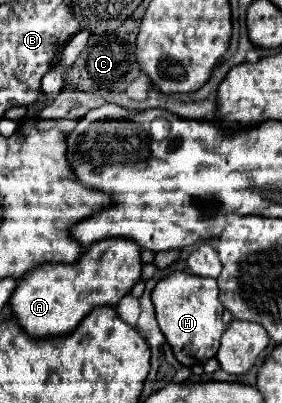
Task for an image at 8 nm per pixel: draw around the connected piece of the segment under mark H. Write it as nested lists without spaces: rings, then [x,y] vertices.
[[[173,271],[157,281],[151,299],[157,313],[157,323],[179,363],[191,367],[193,363],[205,363],[215,357],[219,339],[225,331],[225,323],[221,321],[223,303],[219,301],[219,287],[215,279],[191,275],[187,271]]]

